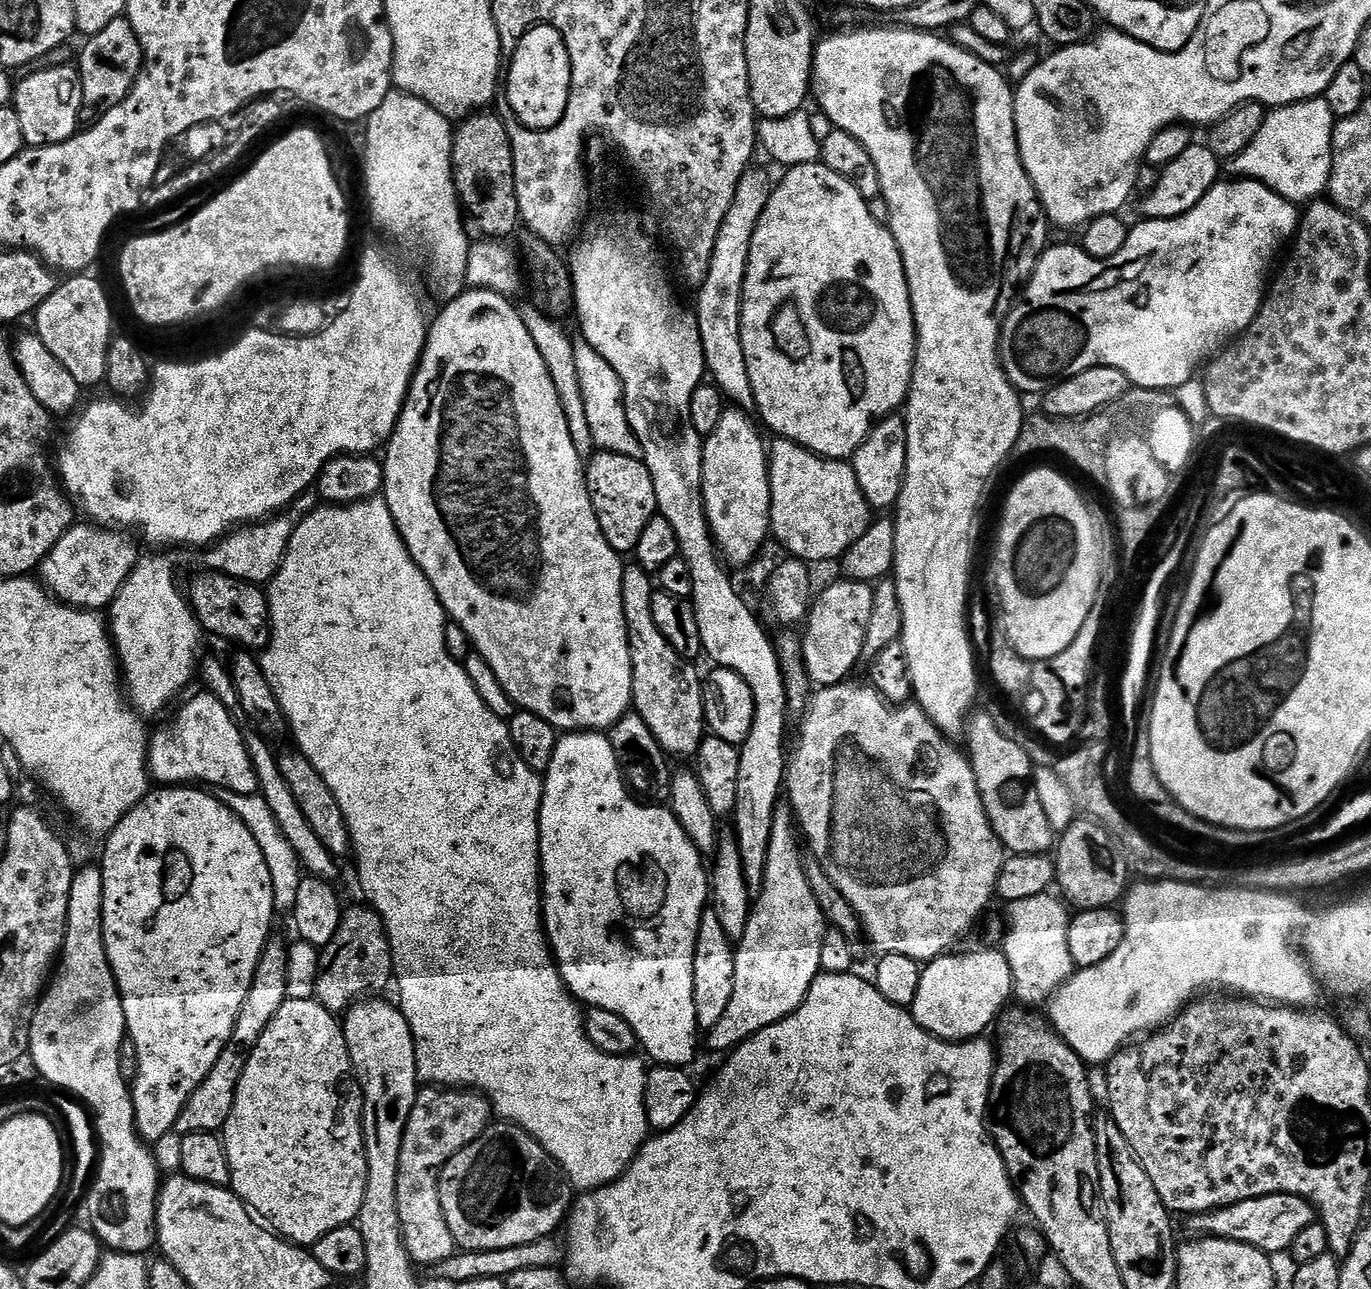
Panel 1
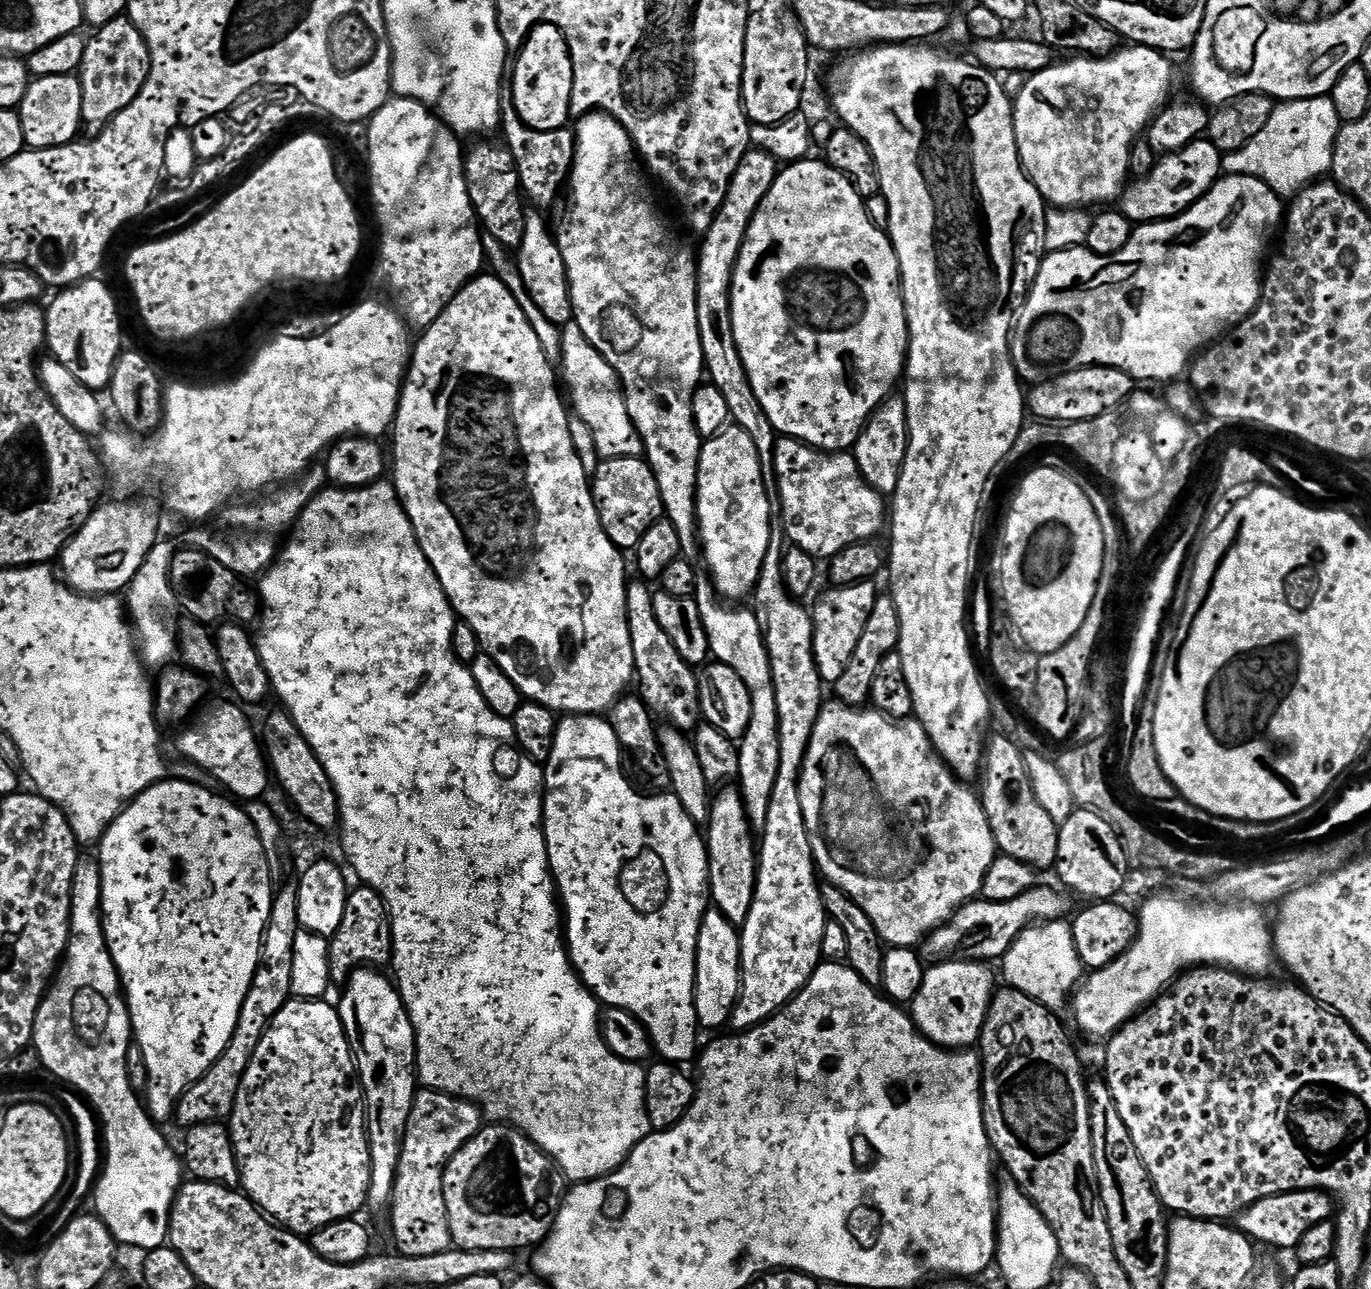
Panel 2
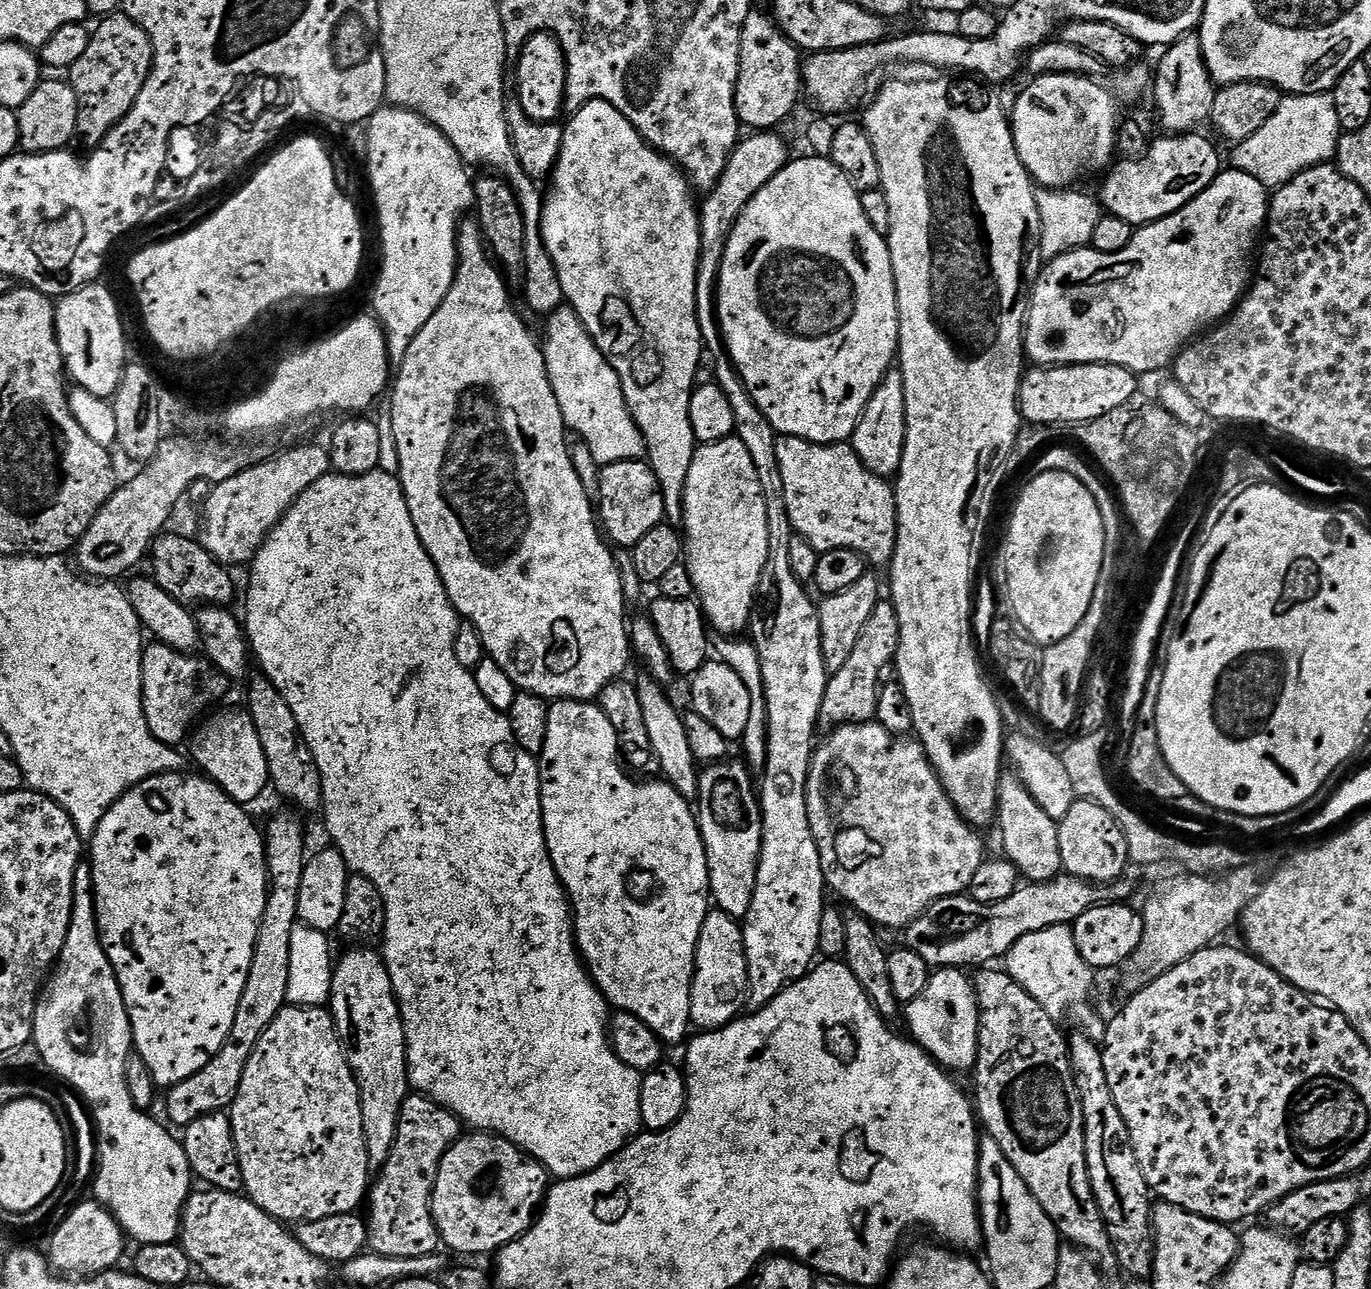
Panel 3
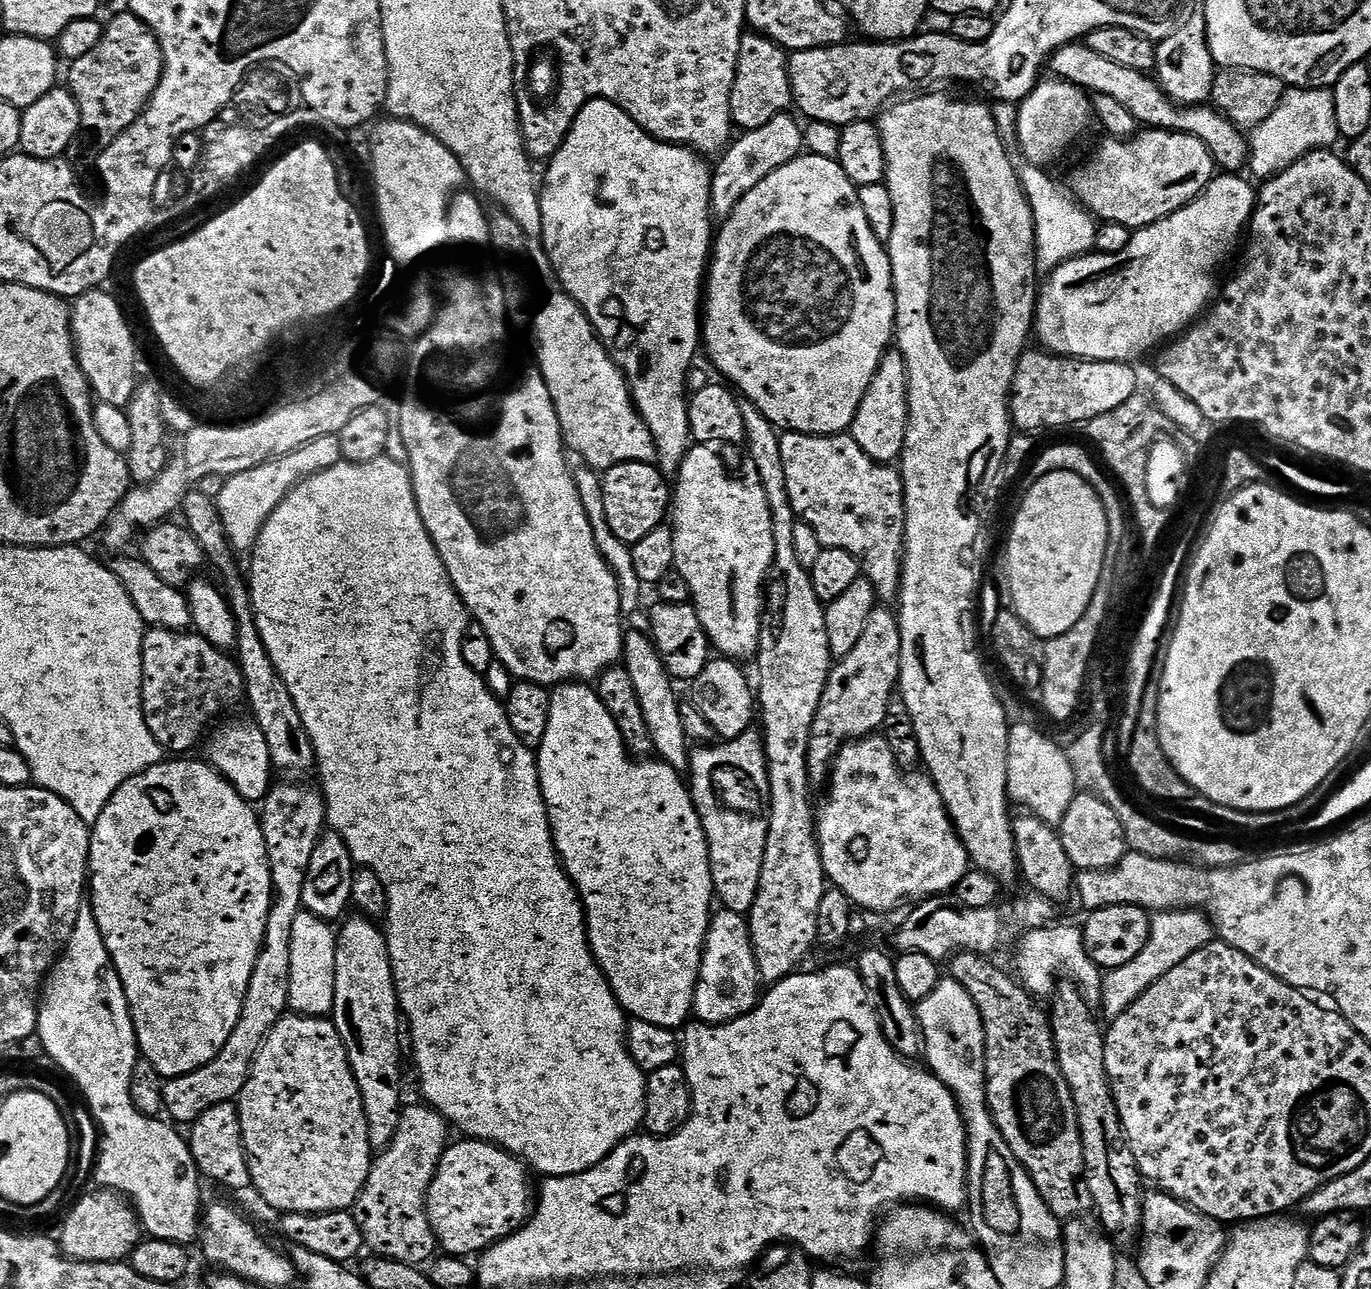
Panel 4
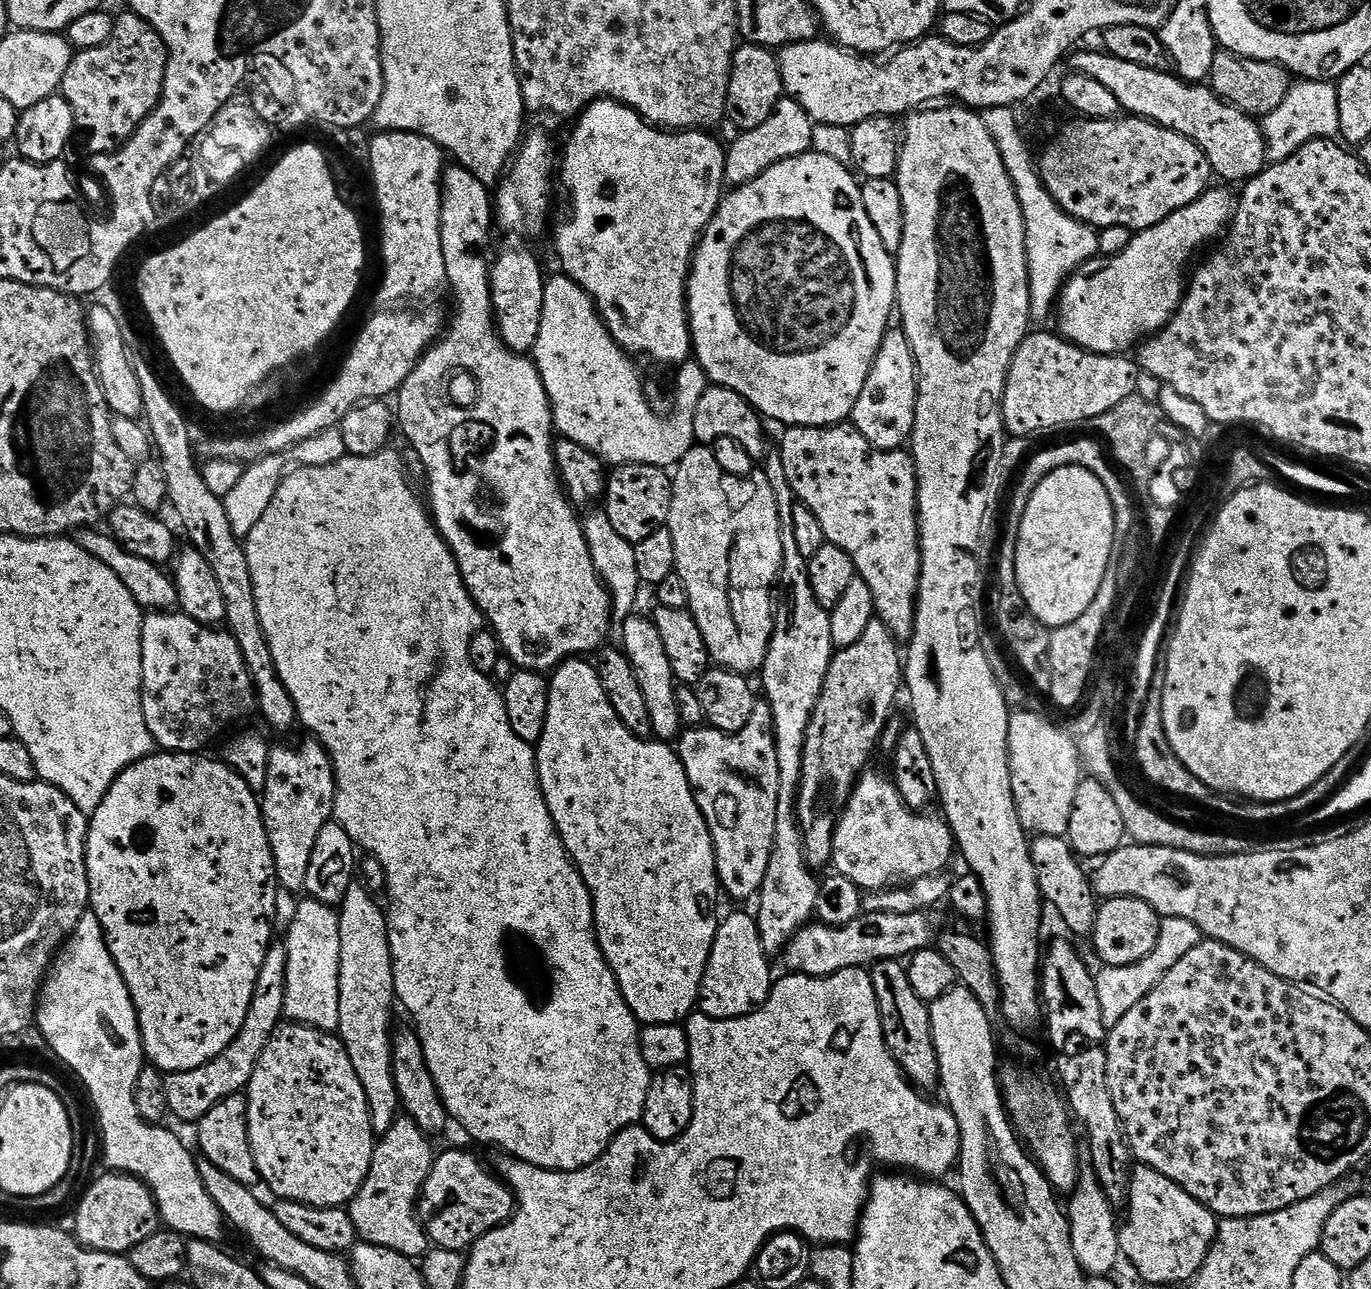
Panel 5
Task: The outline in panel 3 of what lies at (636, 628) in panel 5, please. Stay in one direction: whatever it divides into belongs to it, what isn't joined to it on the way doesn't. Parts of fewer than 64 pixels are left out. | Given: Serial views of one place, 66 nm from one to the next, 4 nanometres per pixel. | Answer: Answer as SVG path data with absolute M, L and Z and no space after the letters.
M641 675L641 680L635 681L638 690L638 703L642 705L642 719L646 722L646 730L650 733L650 742L654 745L654 754L660 763L660 772L663 779L674 786L678 790L678 794L682 794L689 802L695 801L700 794L700 774L701 769L698 767L698 761L694 758L694 750L690 750L690 742L686 738L686 726L681 709L676 709L672 705L670 697L664 693L665 685L659 680L653 680L651 676Z

